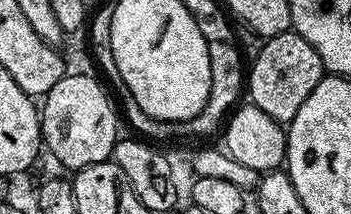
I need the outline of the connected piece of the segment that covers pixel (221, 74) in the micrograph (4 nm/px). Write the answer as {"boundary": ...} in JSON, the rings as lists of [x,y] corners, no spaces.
{"boundary":[[[210,41],[208,52],[210,53],[210,97],[206,101],[202,113],[198,113],[198,117],[187,119],[181,123],[167,123],[146,114],[138,105],[138,101],[134,101],[132,95],[125,94],[123,96],[123,118],[124,115],[128,118],[128,123],[136,130],[133,132],[137,136],[143,137],[153,144],[164,145],[160,143],[176,143],[179,139],[204,139],[207,135],[214,134],[216,130],[218,130],[217,132],[221,130],[222,124],[229,118],[230,112],[241,102],[242,96],[245,94],[246,59],[241,48],[235,42]]]}

